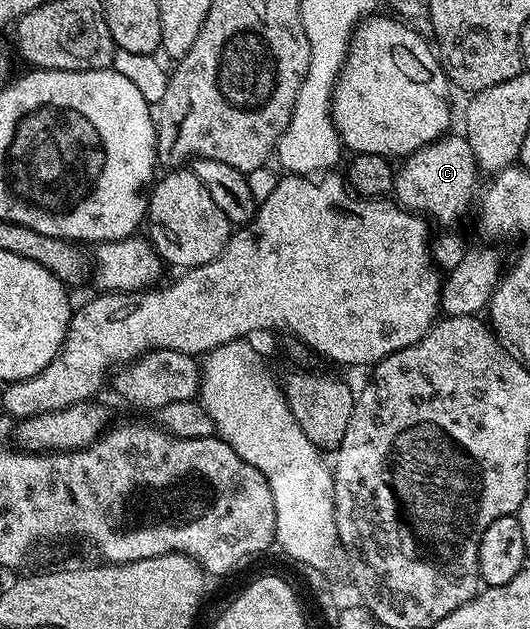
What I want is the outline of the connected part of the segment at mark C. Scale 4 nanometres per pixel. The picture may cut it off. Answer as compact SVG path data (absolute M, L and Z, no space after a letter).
M447 133L442 138L437 139L435 143L429 143L416 149L401 160L402 168L399 166L394 172L392 195L398 206L407 211L413 211L416 215L429 217L435 224L437 224L436 222L446 223L442 225L457 224L454 222L469 209L470 202L474 199L474 190L478 187L478 178L480 178L478 163L474 159L474 154L468 145L465 134L454 134Z

